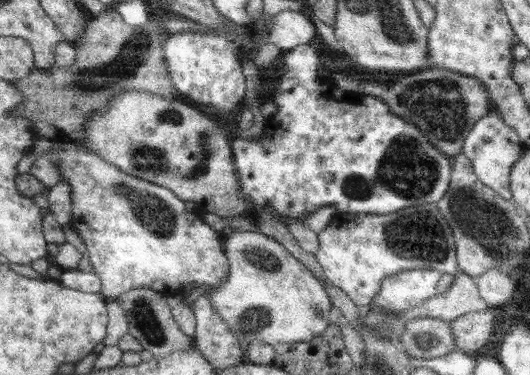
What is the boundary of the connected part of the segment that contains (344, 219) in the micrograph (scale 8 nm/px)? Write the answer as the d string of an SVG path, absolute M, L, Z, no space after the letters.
M426 203L398 209L395 213L377 215L372 213L339 212L334 213L325 229L317 231L319 251L315 259L323 269L323 275L334 285L343 290L357 307L368 307L382 281L391 275L410 269L434 269L442 274L456 275L460 272L456 262L456 245L452 229L436 204Z

